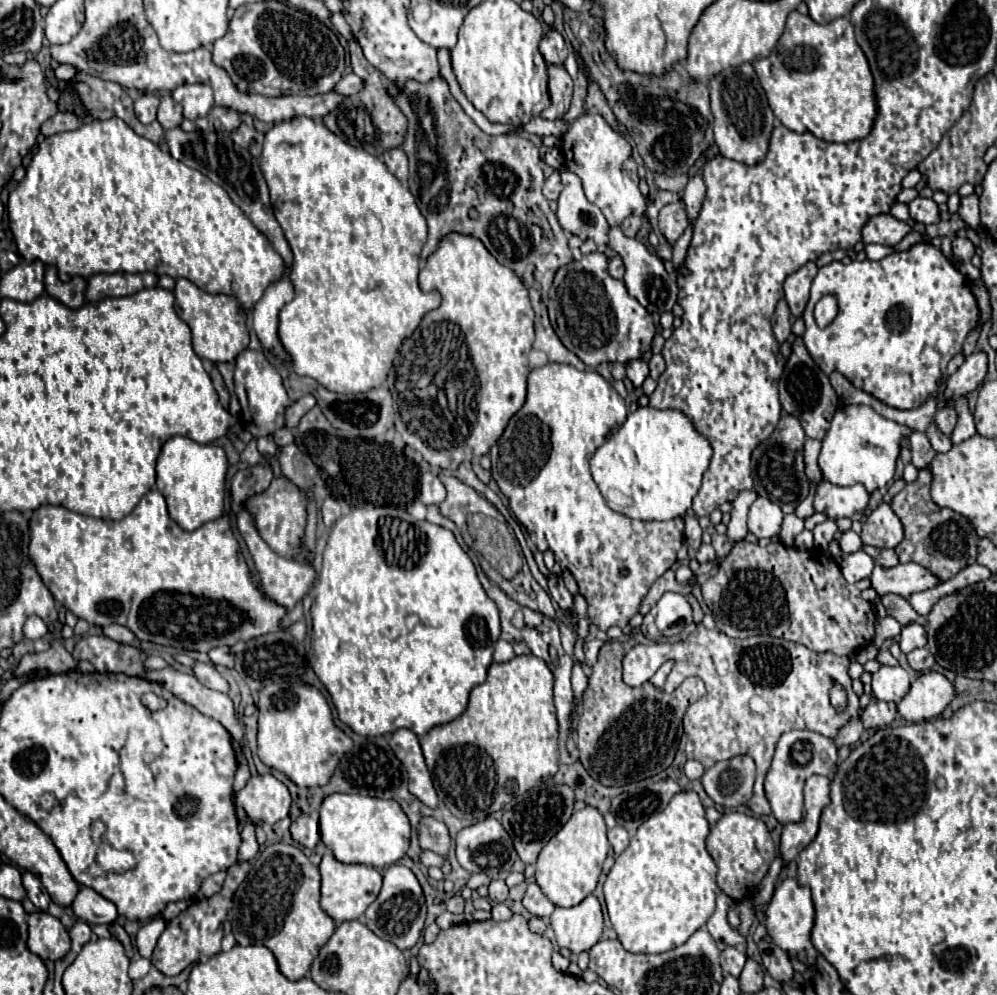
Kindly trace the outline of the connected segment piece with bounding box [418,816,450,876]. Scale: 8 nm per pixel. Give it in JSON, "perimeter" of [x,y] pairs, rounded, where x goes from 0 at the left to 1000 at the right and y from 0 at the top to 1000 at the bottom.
{"perimeter":[[[433,820],[421,822],[421,828],[419,828],[419,846],[421,846],[421,852],[433,854],[433,856],[437,856],[437,858],[441,858],[445,862],[443,876],[445,876],[445,880],[449,880],[451,878],[451,866],[449,866],[451,838],[449,838],[447,828],[443,828],[441,824],[437,824]]]}

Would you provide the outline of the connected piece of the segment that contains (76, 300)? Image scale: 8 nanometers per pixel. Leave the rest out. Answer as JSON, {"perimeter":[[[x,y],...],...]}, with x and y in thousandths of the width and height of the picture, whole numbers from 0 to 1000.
{"perimeter":[[[54,267],[46,269],[44,287],[46,287],[46,293],[52,295],[52,299],[56,299],[58,304],[64,304],[64,308],[68,308],[68,310],[80,310],[86,304],[84,302],[86,281],[84,279],[74,279],[72,283],[62,283],[58,279]]]}

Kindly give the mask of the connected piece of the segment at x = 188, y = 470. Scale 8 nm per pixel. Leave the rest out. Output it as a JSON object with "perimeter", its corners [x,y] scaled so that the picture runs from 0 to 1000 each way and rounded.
{"perimeter":[[[173,438],[158,458],[156,488],[164,496],[171,521],[185,533],[193,535],[203,527],[225,517],[229,460],[217,446],[199,446],[189,438]]]}

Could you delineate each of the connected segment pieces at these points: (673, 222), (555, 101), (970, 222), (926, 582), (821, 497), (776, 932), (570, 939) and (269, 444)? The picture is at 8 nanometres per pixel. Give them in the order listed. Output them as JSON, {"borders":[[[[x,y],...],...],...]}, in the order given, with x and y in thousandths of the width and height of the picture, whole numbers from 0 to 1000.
{"borders":[[[[684,201],[678,205],[670,205],[662,211],[660,229],[666,235],[666,239],[670,241],[670,245],[676,245],[684,237],[688,227],[690,227],[690,219],[688,219],[688,209]]],[[[550,66],[550,90],[552,90],[552,107],[544,111],[544,119],[558,121],[564,119],[572,109],[574,98],[574,78],[566,70],[566,66]]],[[[969,197],[963,201],[963,209],[961,209],[961,217],[969,223],[969,227],[973,229],[981,229],[983,227],[983,215],[981,215],[981,197]]],[[[911,565],[911,567],[901,567],[895,571],[885,569],[885,583],[881,583],[881,587],[877,587],[875,591],[883,599],[901,597],[911,601],[917,595],[927,595],[933,591],[939,591],[941,587],[945,587],[945,583],[939,581],[939,577],[935,577],[931,571],[919,565]]],[[[824,484],[816,498],[816,513],[826,515],[832,521],[853,521],[859,515],[867,515],[873,505],[873,496],[867,488],[857,486],[851,490]]],[[[796,882],[784,884],[778,890],[778,896],[768,913],[768,931],[770,931],[770,941],[774,943],[774,947],[778,947],[792,961],[814,971],[818,965],[818,959],[820,959],[812,947],[814,929],[816,929],[816,911],[814,911],[812,894],[800,890],[800,886]]],[[[592,898],[580,911],[558,913],[552,929],[562,953],[570,953],[574,959],[592,955],[606,935],[602,907],[596,898]]],[[[274,438],[261,439],[258,442],[258,450],[264,458],[277,458],[279,448],[277,447]]]]}

